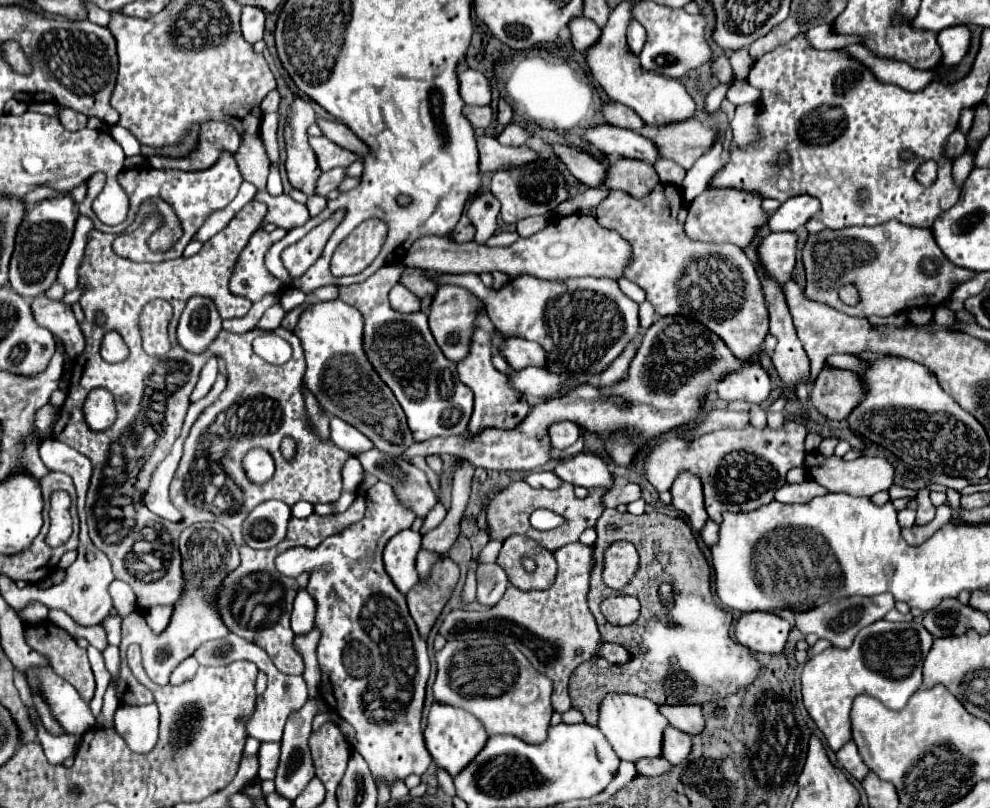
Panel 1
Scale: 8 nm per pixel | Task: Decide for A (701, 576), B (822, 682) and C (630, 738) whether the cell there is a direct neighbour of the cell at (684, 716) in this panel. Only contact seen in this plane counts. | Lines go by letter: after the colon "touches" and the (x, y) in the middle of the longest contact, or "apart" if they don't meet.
A: touches (678, 704)
B: apart
C: touches (662, 715)

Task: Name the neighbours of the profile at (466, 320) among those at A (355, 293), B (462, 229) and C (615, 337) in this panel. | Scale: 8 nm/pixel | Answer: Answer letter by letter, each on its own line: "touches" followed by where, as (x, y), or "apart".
A: touches (436, 341)
B: apart
C: touches (467, 289)

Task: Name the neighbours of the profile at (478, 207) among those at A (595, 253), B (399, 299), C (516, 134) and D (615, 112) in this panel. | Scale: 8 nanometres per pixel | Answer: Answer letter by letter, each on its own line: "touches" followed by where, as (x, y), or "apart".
A: touches (478, 243)
B: apart
C: apart
D: apart

